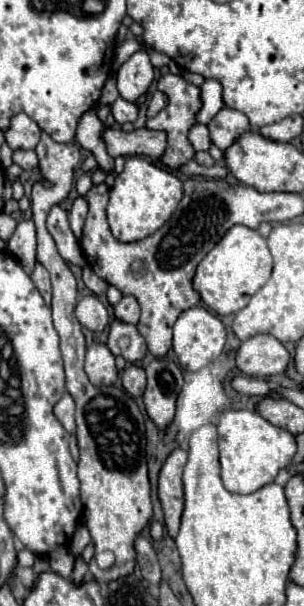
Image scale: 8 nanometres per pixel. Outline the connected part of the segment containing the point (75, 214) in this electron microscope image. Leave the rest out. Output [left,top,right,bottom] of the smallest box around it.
[69,197,87,239]

